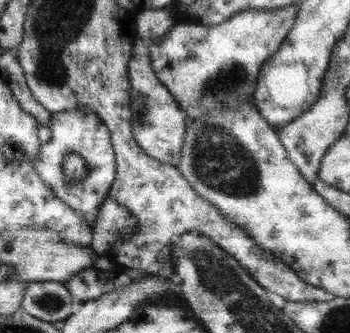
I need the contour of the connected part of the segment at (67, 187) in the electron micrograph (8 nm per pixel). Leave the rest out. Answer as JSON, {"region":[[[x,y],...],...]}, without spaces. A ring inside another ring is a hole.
{"region":[[[74,109],[72,111],[62,111],[51,113],[50,119],[45,124],[50,130],[50,139],[40,145],[40,153],[30,160],[36,174],[40,176],[42,182],[56,198],[60,198],[66,206],[69,206],[80,214],[88,229],[93,234],[94,222],[100,214],[100,206],[104,198],[109,198],[109,190],[116,178],[116,163],[114,149],[111,143],[110,131],[92,109]],[[68,152],[76,152],[86,160],[89,174],[80,179],[80,182],[66,180],[62,172],[62,163]]]}

